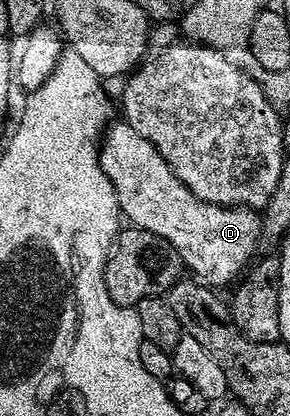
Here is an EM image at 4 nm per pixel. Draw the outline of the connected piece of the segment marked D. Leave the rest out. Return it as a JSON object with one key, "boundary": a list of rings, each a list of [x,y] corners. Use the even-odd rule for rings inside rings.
{"boundary":[[[126,122],[118,123],[112,123],[101,137],[99,165],[101,170],[105,170],[117,194],[120,213],[126,219],[128,216],[134,227],[144,228],[168,240],[179,251],[184,265],[190,271],[192,268],[196,272],[192,273],[202,283],[208,286],[229,283],[239,271],[242,273],[248,267],[249,261],[256,255],[255,243],[261,240],[260,213],[254,208],[229,208],[225,204],[210,204],[197,198],[179,181],[177,174],[173,174],[169,162],[165,162],[165,158],[148,140],[141,138],[141,134],[134,132]]]}

